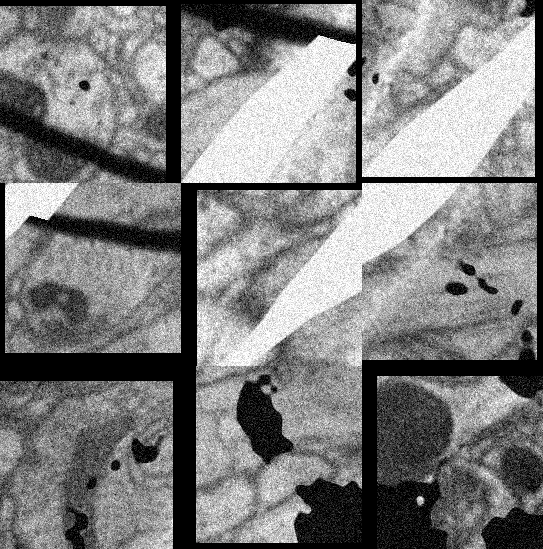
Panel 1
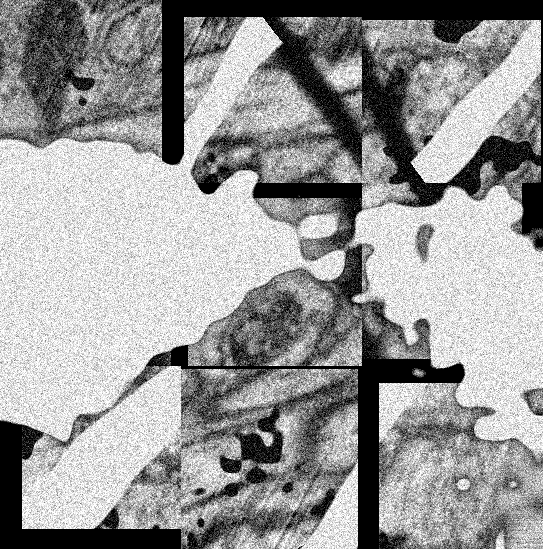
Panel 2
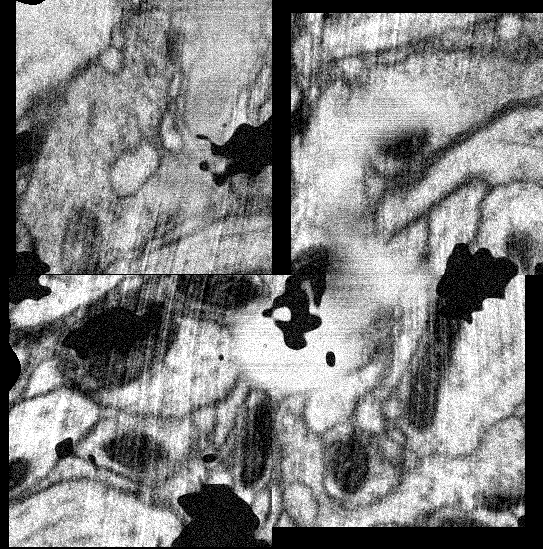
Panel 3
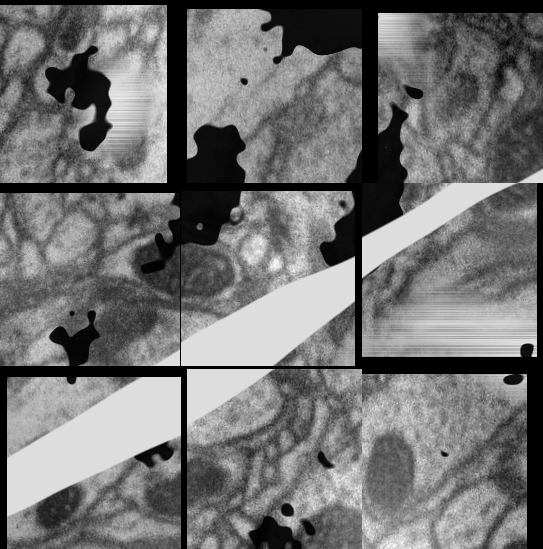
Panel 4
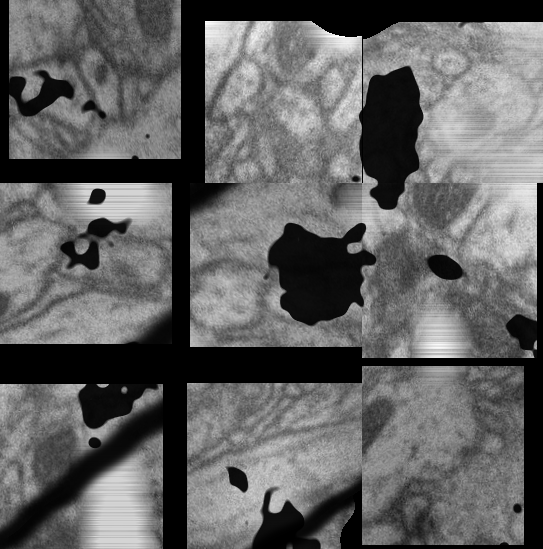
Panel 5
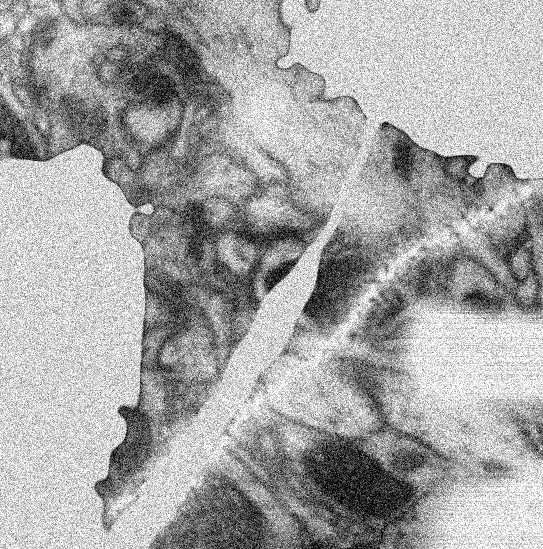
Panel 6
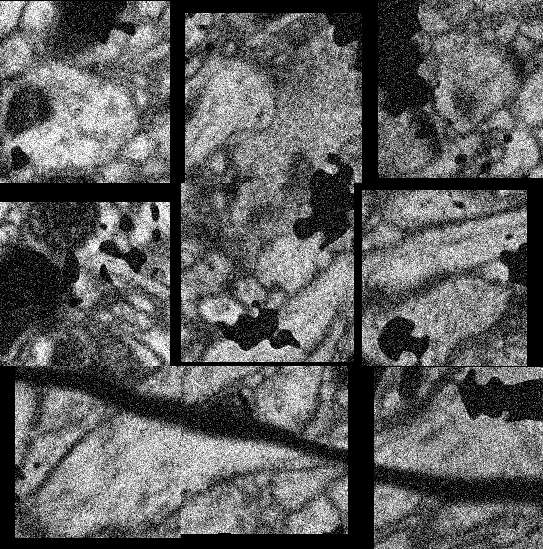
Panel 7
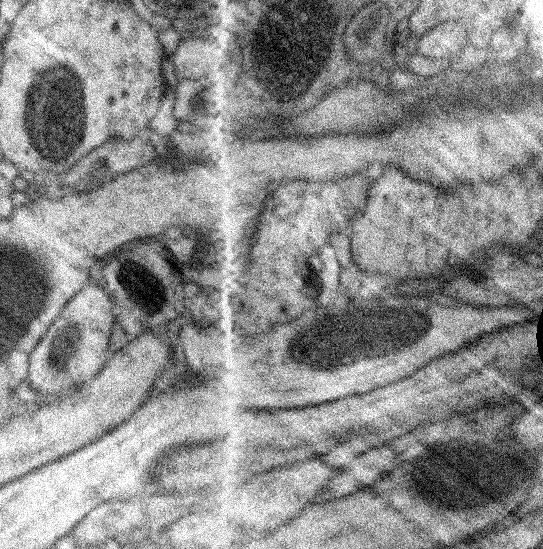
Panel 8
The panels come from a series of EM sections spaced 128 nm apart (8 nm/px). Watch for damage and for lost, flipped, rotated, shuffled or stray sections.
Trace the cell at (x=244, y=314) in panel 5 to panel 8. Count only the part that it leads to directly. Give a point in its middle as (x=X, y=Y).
(x=276, y=497)

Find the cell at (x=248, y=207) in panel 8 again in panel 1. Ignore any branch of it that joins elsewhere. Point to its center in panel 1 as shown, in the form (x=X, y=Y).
(x=212, y=60)

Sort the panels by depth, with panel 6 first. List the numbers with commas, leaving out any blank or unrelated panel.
6, 4, 3, 5, 7, 1, 2, 8

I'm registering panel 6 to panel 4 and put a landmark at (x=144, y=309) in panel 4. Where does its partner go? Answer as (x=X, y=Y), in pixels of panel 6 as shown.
(x=383, y=347)

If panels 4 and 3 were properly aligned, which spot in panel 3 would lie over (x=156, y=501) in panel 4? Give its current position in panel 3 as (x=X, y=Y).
(x=144, y=474)

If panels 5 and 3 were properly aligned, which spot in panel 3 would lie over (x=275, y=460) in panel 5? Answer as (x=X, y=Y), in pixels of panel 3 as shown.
(x=189, y=242)

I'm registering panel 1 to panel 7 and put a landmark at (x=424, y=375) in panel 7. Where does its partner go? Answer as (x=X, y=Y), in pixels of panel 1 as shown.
(x=95, y=334)

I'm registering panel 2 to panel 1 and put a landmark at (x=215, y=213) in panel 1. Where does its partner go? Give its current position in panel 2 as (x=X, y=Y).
(x=226, y=389)

